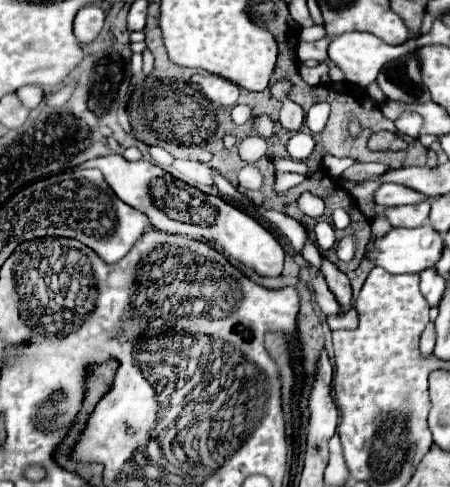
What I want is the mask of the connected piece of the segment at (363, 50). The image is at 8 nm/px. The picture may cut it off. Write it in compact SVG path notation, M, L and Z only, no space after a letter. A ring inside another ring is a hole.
M348 32L348 34L332 38L330 48L328 48L328 56L344 72L348 82L366 88L372 80L376 80L378 72L382 70L382 66L386 62L396 60L396 58L400 58L400 56L404 56L404 54L416 50L416 48L418 48L418 40L410 40L410 42L400 44L400 46L390 46L390 44L382 42L378 36L372 36L372 34L366 34L366 32Z

